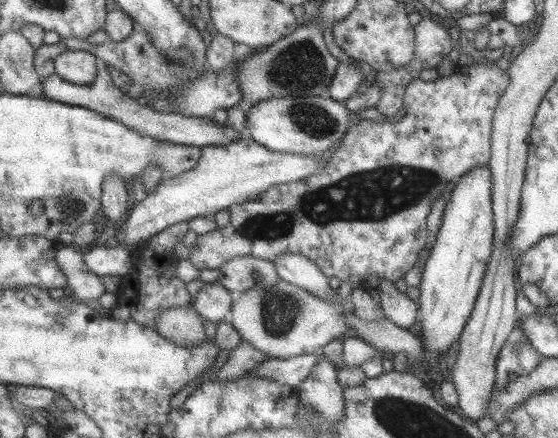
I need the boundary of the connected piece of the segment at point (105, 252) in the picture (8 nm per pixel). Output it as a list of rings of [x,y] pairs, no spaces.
[[[120,245],[115,247],[98,246],[84,250],[88,267],[100,276],[126,275],[132,266],[132,252]]]

